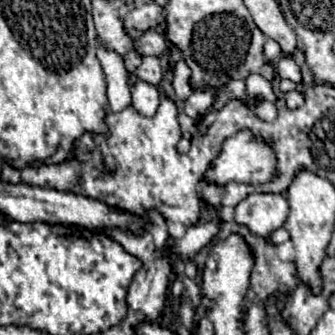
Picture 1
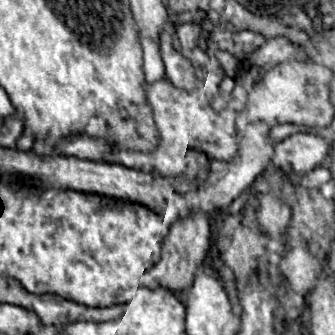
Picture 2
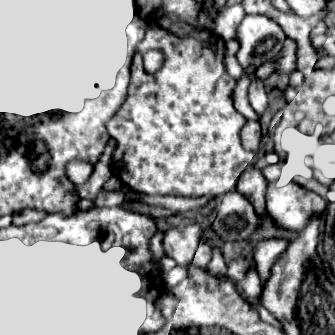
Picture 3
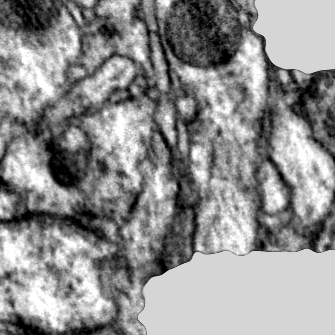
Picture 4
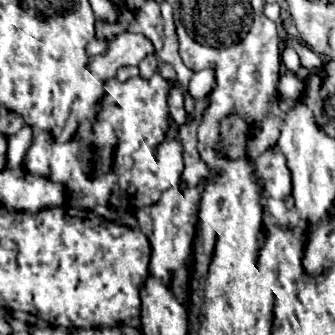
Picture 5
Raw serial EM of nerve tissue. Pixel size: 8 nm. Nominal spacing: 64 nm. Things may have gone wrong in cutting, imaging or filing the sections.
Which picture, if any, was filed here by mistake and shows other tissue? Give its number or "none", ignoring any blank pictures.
3

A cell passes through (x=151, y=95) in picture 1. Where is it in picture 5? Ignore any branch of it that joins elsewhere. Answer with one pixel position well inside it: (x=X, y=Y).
(x=148, y=67)

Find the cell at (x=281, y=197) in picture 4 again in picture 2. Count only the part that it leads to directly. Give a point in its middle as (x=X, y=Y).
(x=302, y=153)

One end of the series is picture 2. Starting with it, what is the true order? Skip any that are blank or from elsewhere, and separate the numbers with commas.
2, 1, 5, 4

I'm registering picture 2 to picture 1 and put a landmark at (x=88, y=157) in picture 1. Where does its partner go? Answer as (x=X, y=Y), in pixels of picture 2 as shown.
(x=122, y=126)

